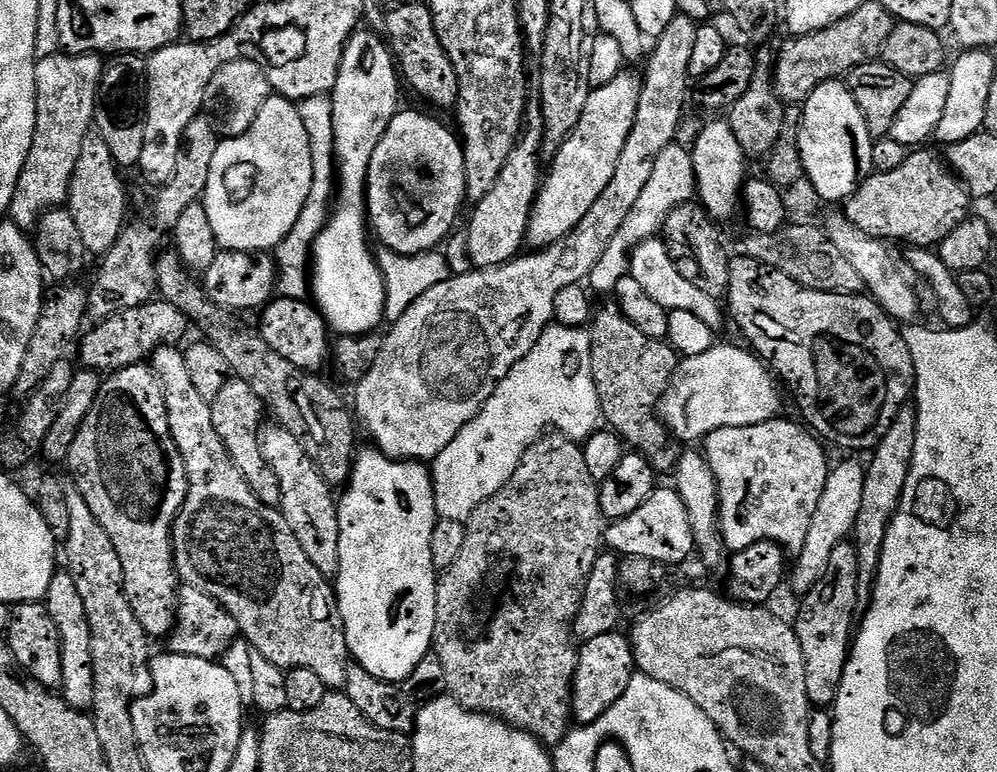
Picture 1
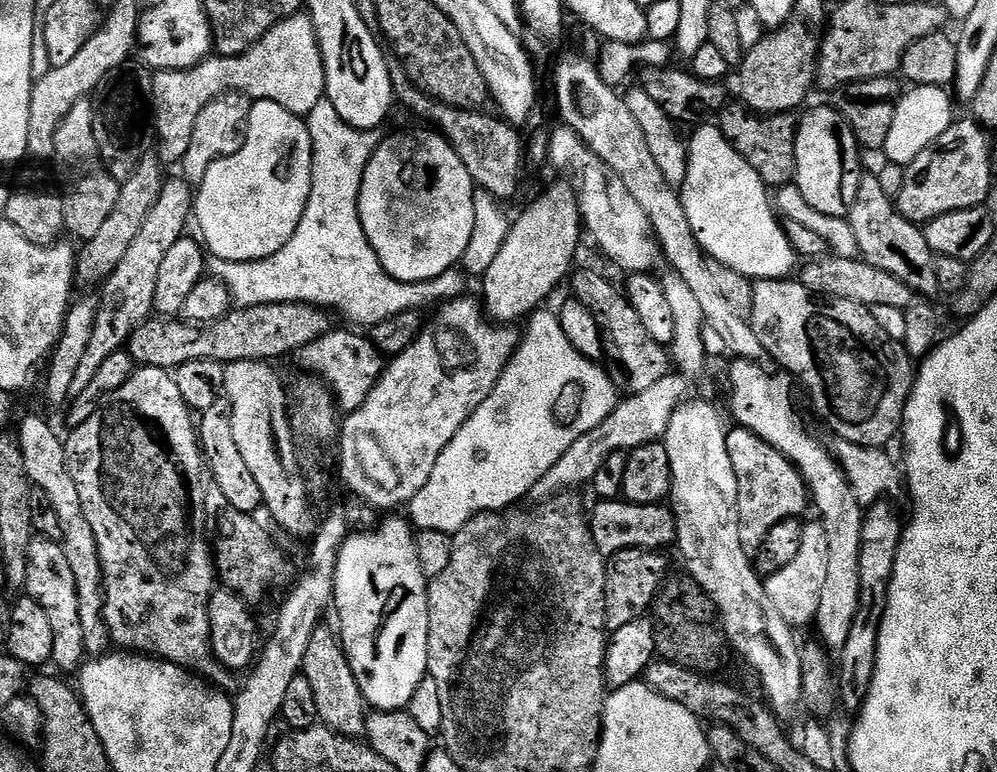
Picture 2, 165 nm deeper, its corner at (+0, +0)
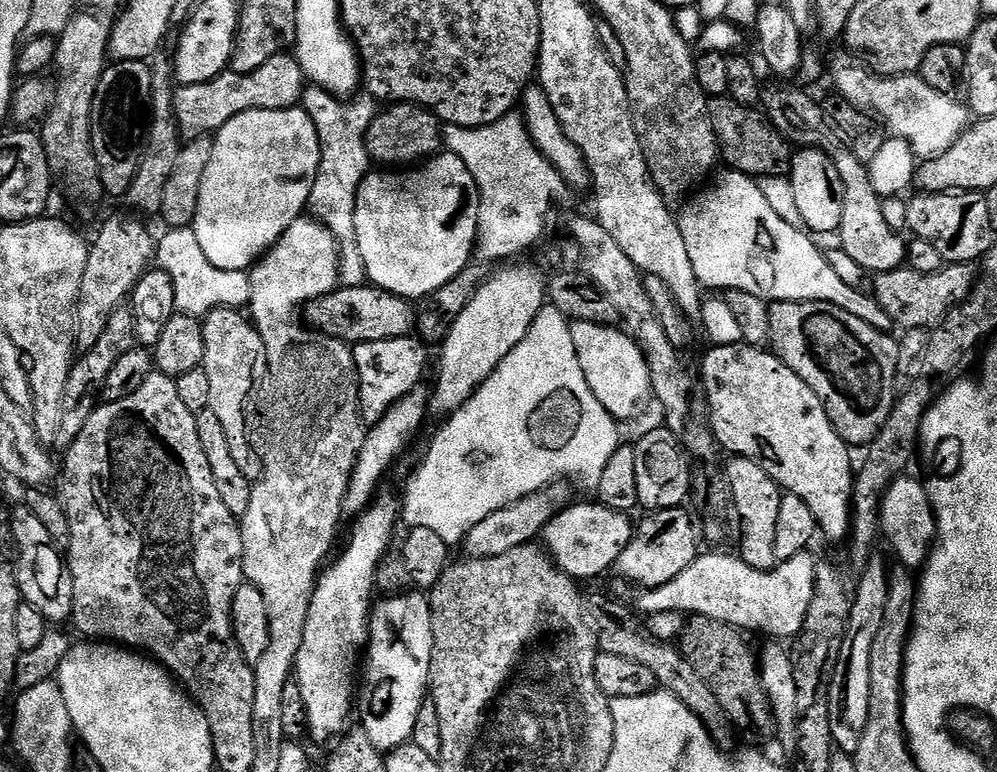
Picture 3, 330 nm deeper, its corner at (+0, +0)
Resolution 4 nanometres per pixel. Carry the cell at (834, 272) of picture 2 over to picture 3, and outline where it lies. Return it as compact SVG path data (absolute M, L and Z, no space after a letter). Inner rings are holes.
M975 263L948 264L934 274L918 274L918 270L901 266L889 272L881 272L875 277L874 295L878 306L882 306L886 314L890 314L897 329L931 330L946 318L950 309L957 308L972 293L977 275L978 268Z

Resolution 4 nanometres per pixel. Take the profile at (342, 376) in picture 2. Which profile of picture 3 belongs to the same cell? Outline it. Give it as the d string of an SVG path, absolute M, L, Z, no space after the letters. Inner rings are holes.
M415 335L403 336L402 338L390 338L386 342L366 342L357 344L352 348L352 357L358 370L360 379L360 417L366 426L382 422L385 414L392 409L404 396L410 395L421 387L420 379L428 368L428 352L423 340Z

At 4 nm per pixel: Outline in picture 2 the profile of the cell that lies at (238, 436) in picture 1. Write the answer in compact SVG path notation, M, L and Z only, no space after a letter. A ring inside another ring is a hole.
M221 398L218 402L214 402L214 406L210 406L210 410L199 413L198 435L200 437L200 450L204 453L211 483L214 488L214 483L216 483L217 490L224 495L223 503L239 512L259 513L264 508L262 489L259 488L254 474L250 474L250 469L246 467L242 454L238 454L238 446L234 446L231 402L226 398Z

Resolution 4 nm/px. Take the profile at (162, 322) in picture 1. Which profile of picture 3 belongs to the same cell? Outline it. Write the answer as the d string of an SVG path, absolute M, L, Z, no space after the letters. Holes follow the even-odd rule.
M365 282L353 288L337 287L336 291L312 301L306 308L306 320L315 331L355 346L413 335L416 331L416 308L411 299Z

